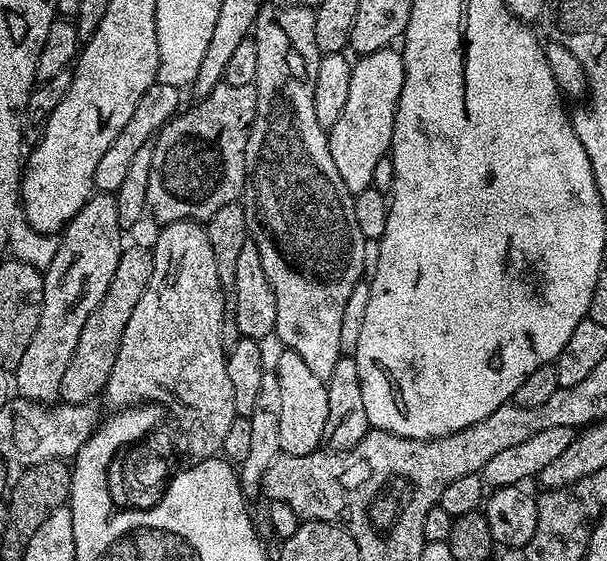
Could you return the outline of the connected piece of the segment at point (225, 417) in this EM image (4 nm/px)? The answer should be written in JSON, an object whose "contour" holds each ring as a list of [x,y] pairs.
{"contour":[[[168,222],[155,238],[151,250],[153,276],[145,296],[137,300],[129,324],[125,324],[125,336],[121,336],[121,348],[117,348],[117,360],[113,360],[113,372],[109,372],[107,387],[103,389],[102,401],[107,401],[112,411],[140,402],[156,402],[164,398],[170,403],[179,398],[176,407],[195,406],[195,398],[207,398],[207,423],[201,427],[215,444],[222,444],[229,427],[237,417],[233,404],[233,384],[229,381],[227,355],[221,340],[223,327],[223,300],[225,292],[217,280],[217,260],[213,260],[213,248],[209,244],[206,229],[197,222]]]}

